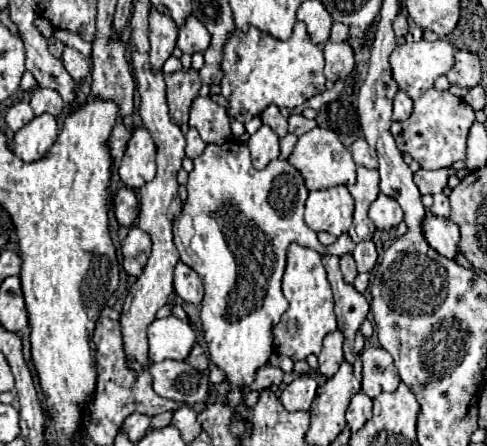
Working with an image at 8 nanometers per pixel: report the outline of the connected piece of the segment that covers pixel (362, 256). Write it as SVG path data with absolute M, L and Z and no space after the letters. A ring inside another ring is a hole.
M362 241L354 249L354 261L356 261L360 273L372 271L372 267L376 265L376 257L378 257L378 253L376 253L376 247L372 241Z

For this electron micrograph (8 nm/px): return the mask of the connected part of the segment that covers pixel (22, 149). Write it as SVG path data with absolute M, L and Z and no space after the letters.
M38 115L14 135L14 153L26 163L38 161L54 145L58 133L58 121L54 115Z

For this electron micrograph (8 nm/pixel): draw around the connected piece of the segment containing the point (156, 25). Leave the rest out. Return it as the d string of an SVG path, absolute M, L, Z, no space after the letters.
M156 7L150 9L150 63L156 69L162 69L164 61L172 55L176 47L176 23L172 17L160 13Z

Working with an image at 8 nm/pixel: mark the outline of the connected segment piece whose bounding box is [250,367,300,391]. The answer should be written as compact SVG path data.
M262 367L262 369L258 371L258 375L256 375L256 379L254 379L254 383L252 383L250 389L258 389L258 391L262 391L262 389L268 389L270 385L290 383L290 381L296 379L296 377L300 377L300 373L296 373L296 371L292 371L292 373L284 373L284 371L278 369L278 367Z

